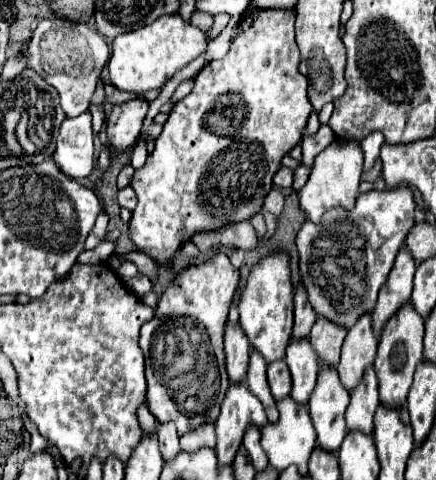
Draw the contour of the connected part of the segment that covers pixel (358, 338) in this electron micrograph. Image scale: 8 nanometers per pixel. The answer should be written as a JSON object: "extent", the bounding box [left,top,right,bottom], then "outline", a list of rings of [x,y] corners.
{"extent":[338,312,378,390],"outline":[[[366,312],[348,330],[348,336],[342,346],[338,374],[348,390],[352,390],[362,380],[364,370],[374,362],[376,346],[378,346],[378,338],[374,336],[372,330],[372,316],[370,312]]]}

